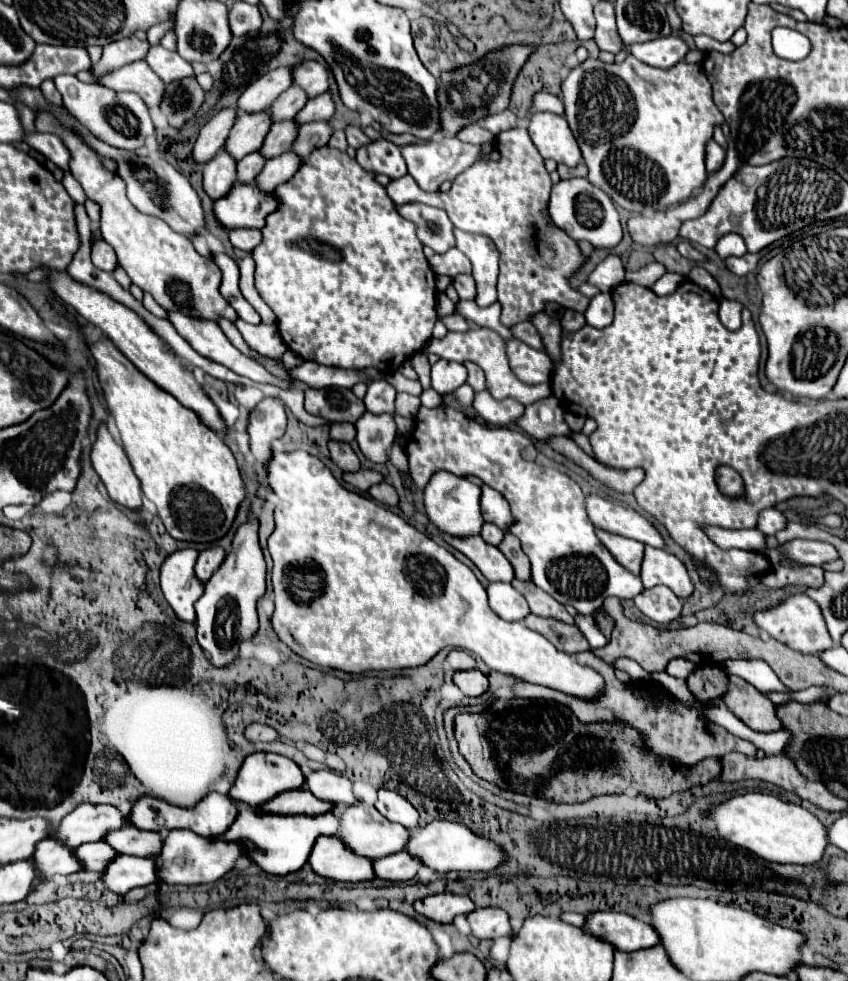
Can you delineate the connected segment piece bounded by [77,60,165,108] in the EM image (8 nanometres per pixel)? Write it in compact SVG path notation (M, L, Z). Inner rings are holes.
M137 60L131 64L125 64L123 68L105 72L101 76L97 76L93 70L85 70L79 72L77 78L81 82L87 84L101 84L111 88L113 92L135 92L143 98L143 102L153 108L159 106L161 98L163 98L163 80L159 80L159 76L155 76L155 72L147 66L145 60Z

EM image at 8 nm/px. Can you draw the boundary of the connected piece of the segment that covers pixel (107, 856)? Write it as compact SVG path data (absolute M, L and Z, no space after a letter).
M103 840L101 842L81 844L75 852L83 860L85 870L97 870L97 872L101 872L103 868L107 868L107 860L115 860L115 856L117 856L115 848L111 848Z

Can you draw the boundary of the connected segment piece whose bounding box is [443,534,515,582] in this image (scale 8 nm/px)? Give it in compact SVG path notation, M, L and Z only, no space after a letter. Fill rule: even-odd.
M443 534L445 542L463 552L489 582L511 582L515 578L513 568L509 560L501 554L497 546L487 544L481 540L481 536L469 536L469 538L453 538Z

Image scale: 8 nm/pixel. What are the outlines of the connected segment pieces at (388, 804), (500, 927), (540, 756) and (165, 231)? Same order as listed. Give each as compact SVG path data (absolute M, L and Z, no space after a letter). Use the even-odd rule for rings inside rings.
M379 788L377 790L377 802L375 808L391 822L397 822L401 826L405 826L407 830L415 828L419 824L419 812L409 804L409 800L405 800L403 796L399 796L393 790L387 788Z
M477 908L475 912L471 912L467 916L471 928L473 928L473 936L475 938L503 938L509 936L513 938L513 926L509 922L509 914L501 908Z
M511 698L511 700L495 700L485 712L481 714L459 714L455 718L455 736L459 742L459 750L465 760L471 764L473 772L497 784L503 790L515 790L529 796L553 800L553 802L585 802L599 794L621 794L629 786L637 792L651 796L651 798L665 798L675 792L685 792L691 786L707 784L709 780L721 774L719 760L703 760L691 768L677 768L671 766L669 760L651 754L639 734L621 724L609 724L609 732L603 732L603 724L581 724L575 714L561 706L561 704L537 704L531 700Z
M47 112L35 114L35 130L55 132L55 136L59 136L63 144L67 144L67 150L71 152L69 170L83 186L85 196L99 204L101 236L109 246L113 246L121 268L129 274L133 284L137 284L145 292L151 292L153 298L165 310L183 310L189 316L199 316L209 320L217 320L219 316L225 316L233 322L237 318L231 304L219 292L219 284L221 284L219 266L215 262L211 264L211 260L201 258L193 248L191 240L187 240L183 234L171 232L171 228L163 220L139 212L127 200L123 178L117 172L107 170L97 152L91 152L91 148L87 148L83 140L73 136L73 132L63 132L63 128L55 124L55 116L47 116Z

